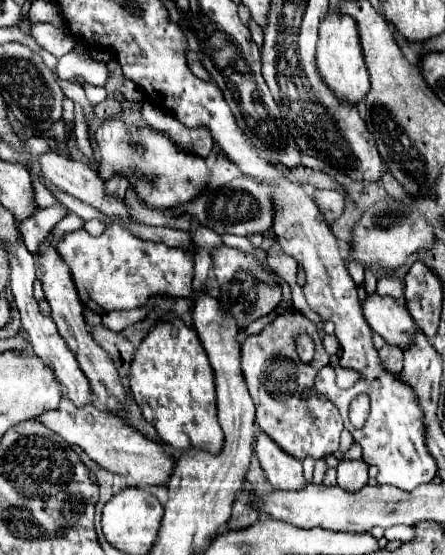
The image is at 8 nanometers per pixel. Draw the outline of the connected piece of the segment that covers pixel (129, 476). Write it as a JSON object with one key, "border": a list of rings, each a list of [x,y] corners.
{"border":[[[63,397],[61,409],[41,415],[39,421],[57,435],[61,435],[69,445],[79,445],[103,469],[115,475],[125,475],[129,487],[147,489],[155,485],[167,485],[169,477],[173,475],[175,459],[171,453],[167,453],[159,443],[143,437],[127,423],[123,423],[117,415],[99,411],[95,405],[77,409],[67,397]]]}

